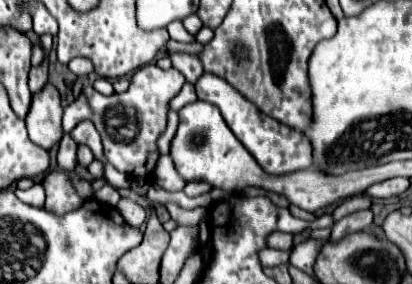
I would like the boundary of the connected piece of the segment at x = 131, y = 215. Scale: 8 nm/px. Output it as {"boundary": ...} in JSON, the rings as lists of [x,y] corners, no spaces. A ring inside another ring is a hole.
{"boundary":[[[122,197],[116,205],[116,209],[122,213],[122,217],[126,219],[126,223],[130,223],[132,227],[140,227],[146,219],[146,209],[140,207],[138,203],[130,201],[128,197]]]}

